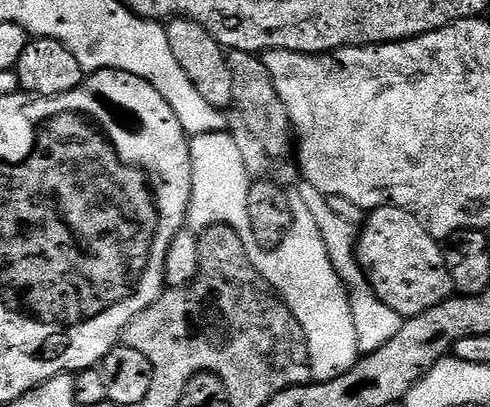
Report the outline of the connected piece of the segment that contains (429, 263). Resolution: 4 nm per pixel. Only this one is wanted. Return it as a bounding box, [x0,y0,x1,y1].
[357,205,455,319]

